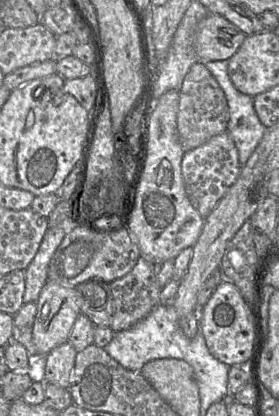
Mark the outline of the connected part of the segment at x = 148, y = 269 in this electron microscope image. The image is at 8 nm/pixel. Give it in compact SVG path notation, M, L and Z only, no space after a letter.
M142 257L128 274L109 285L114 301L110 328L114 332L132 328L160 305L162 287L154 275L154 263Z

